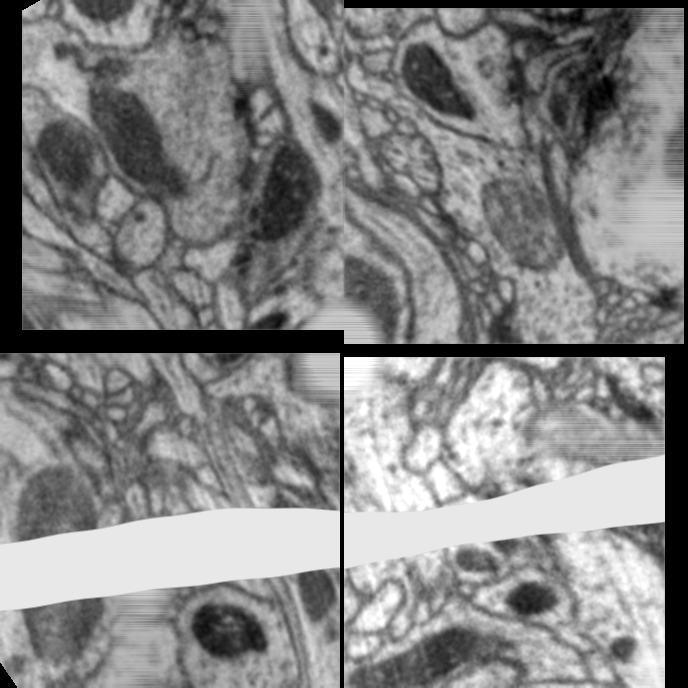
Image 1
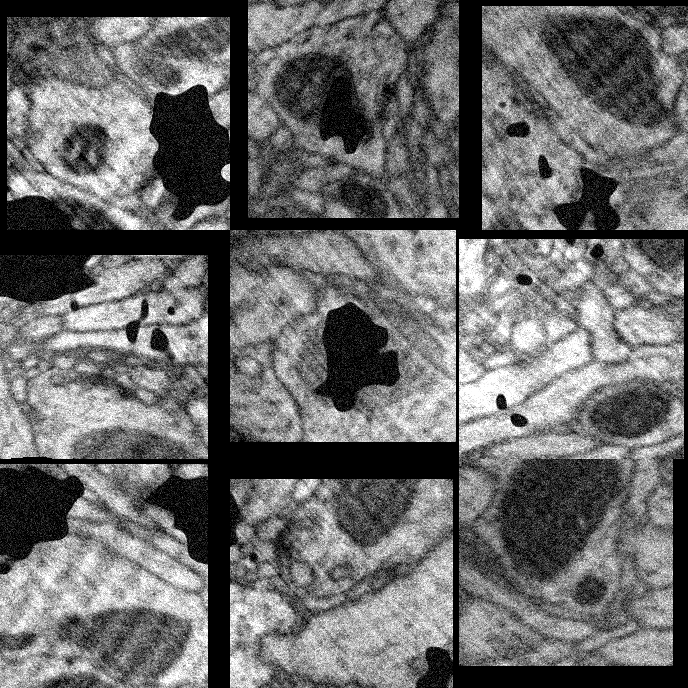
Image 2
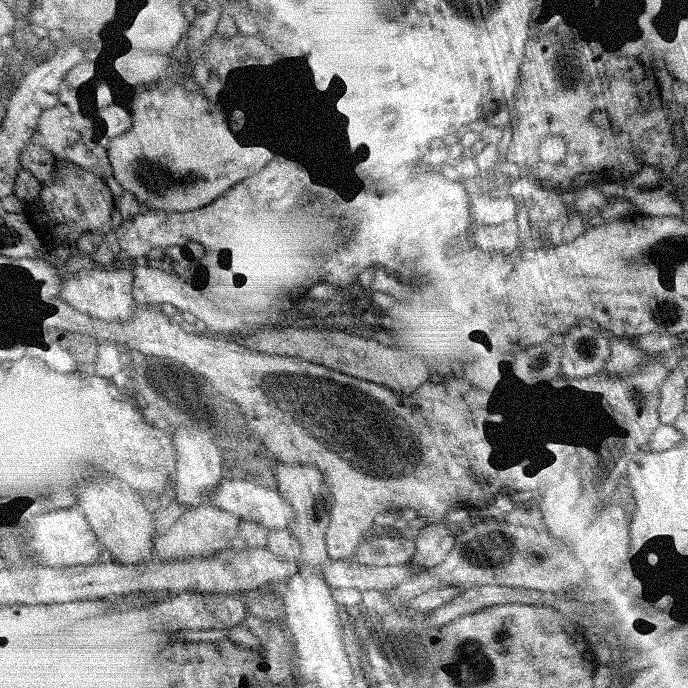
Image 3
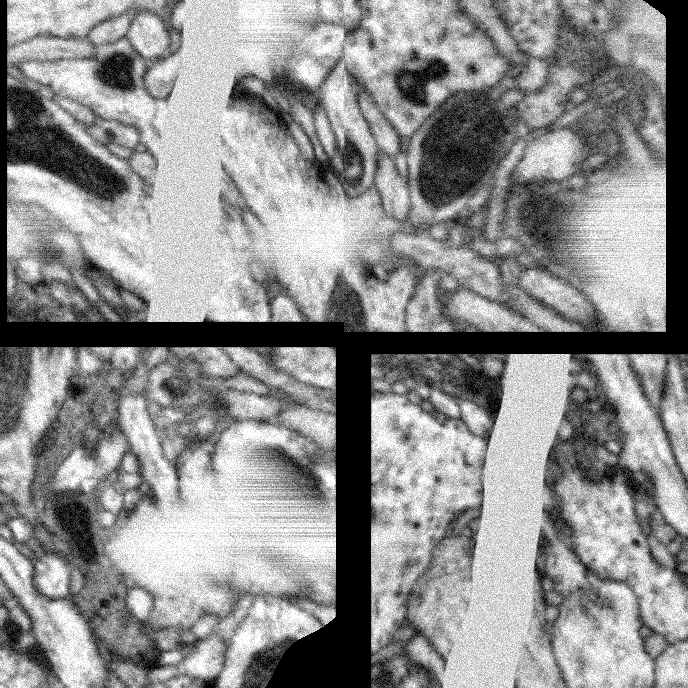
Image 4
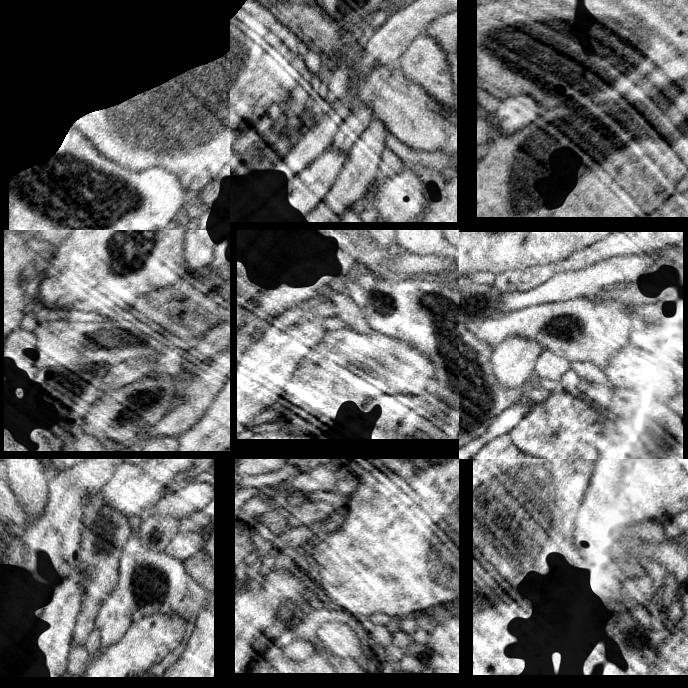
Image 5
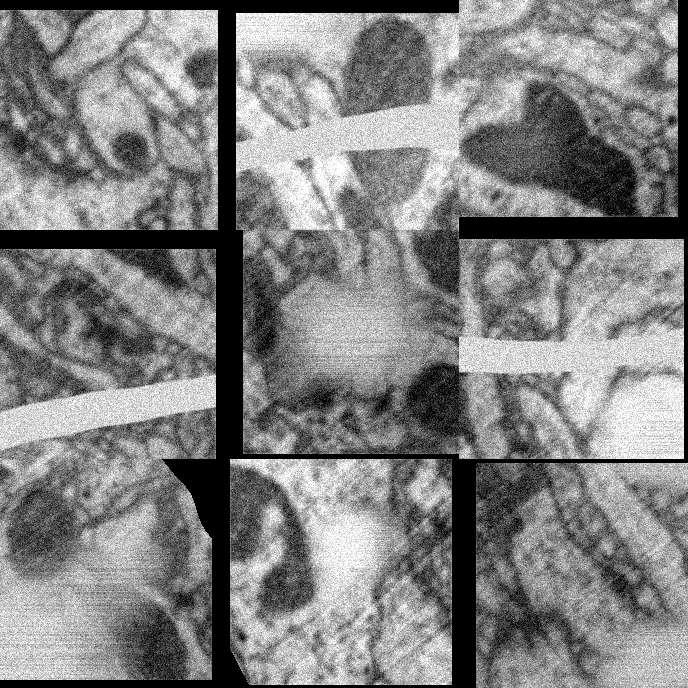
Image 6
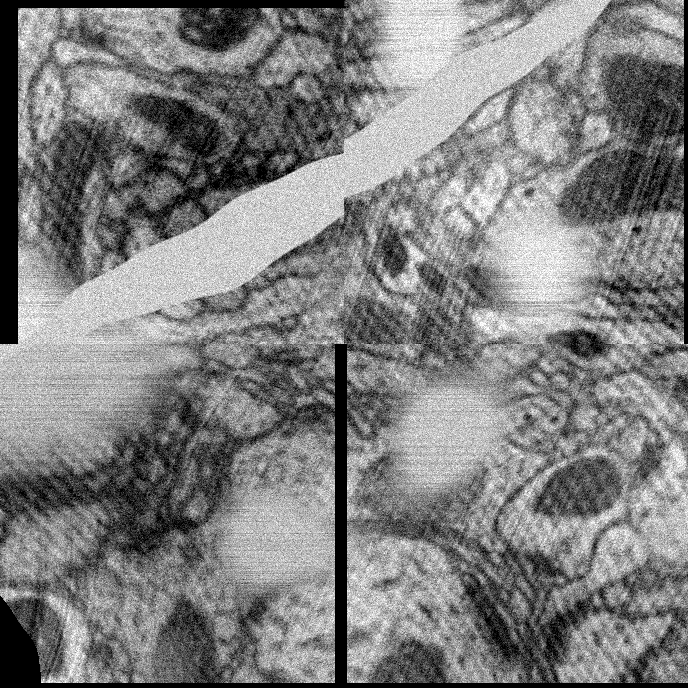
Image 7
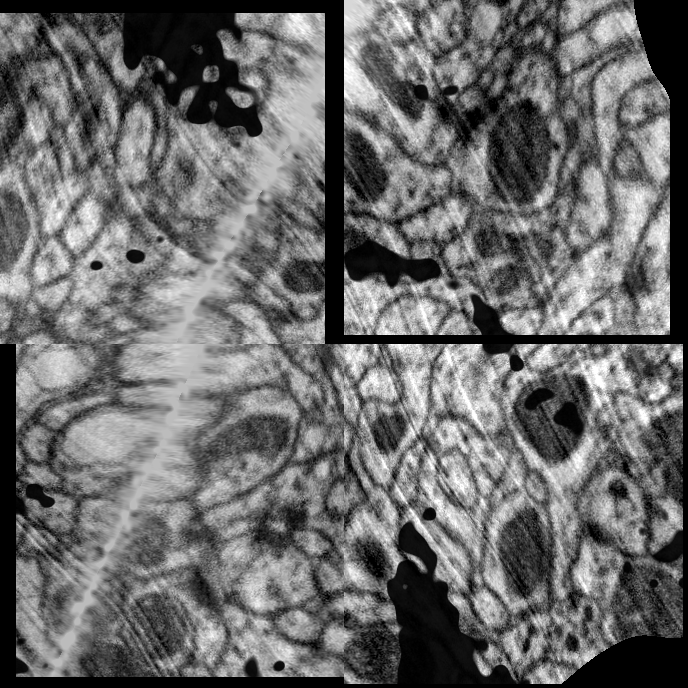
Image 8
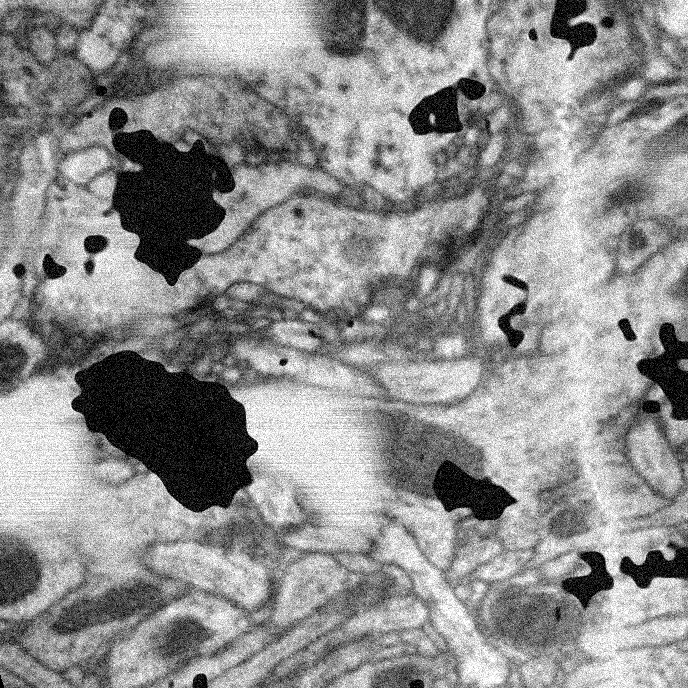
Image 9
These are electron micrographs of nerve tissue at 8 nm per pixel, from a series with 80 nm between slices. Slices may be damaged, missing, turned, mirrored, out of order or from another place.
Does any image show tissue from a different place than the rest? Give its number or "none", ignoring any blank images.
8

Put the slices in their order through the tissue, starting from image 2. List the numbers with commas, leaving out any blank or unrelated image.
2, 5, 7, 1, 3, 9, 4, 6

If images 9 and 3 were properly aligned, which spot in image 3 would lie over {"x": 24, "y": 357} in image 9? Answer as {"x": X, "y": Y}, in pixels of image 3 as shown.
{"x": 11, "y": 243}

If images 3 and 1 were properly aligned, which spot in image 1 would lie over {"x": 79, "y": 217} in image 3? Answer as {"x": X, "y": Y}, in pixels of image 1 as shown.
{"x": 344, "y": 14}

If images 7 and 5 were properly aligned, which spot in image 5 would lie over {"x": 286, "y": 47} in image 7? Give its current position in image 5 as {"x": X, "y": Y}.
{"x": 190, "y": 233}

